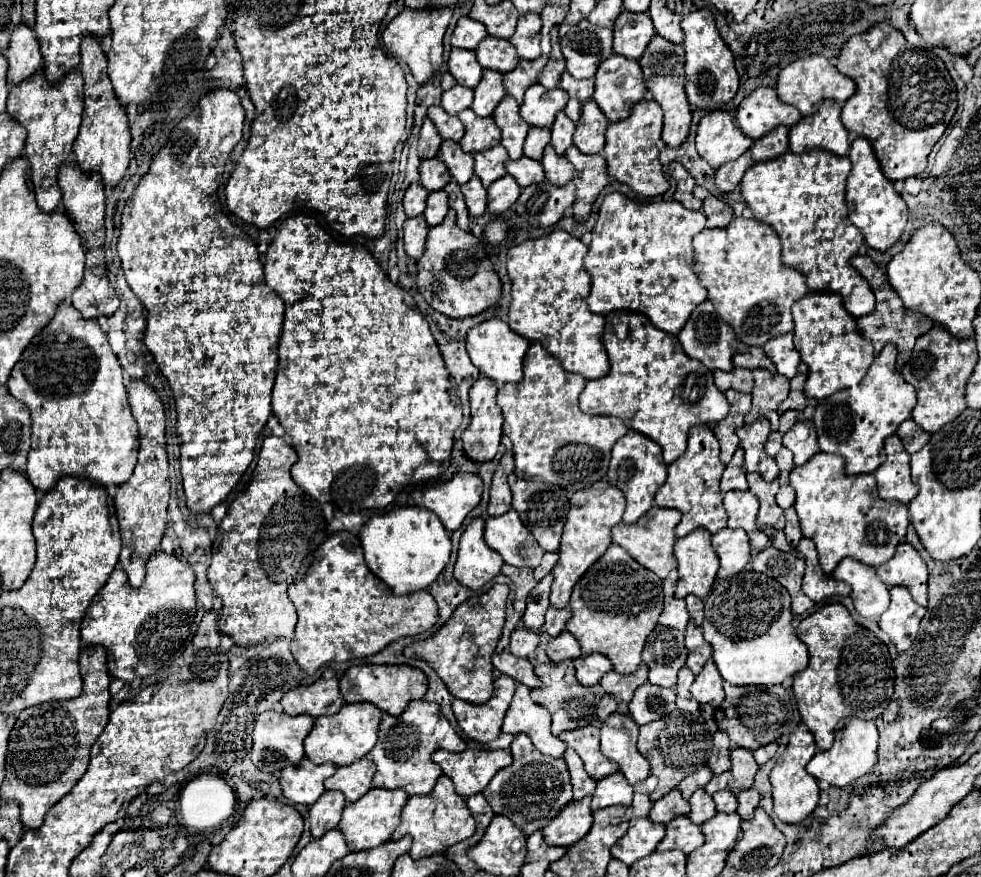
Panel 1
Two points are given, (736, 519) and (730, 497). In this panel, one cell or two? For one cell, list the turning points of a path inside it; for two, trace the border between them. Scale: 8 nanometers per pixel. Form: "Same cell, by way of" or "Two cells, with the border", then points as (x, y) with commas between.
Same cell, by way of (731, 508)

